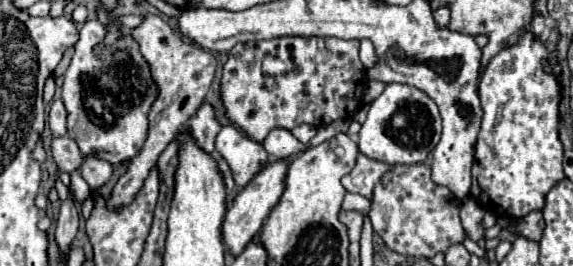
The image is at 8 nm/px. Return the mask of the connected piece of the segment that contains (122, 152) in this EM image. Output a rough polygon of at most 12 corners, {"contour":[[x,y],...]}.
{"contour":[[87,21],[63,81],[81,157],[119,165],[147,137],[157,85],[129,33]]}

